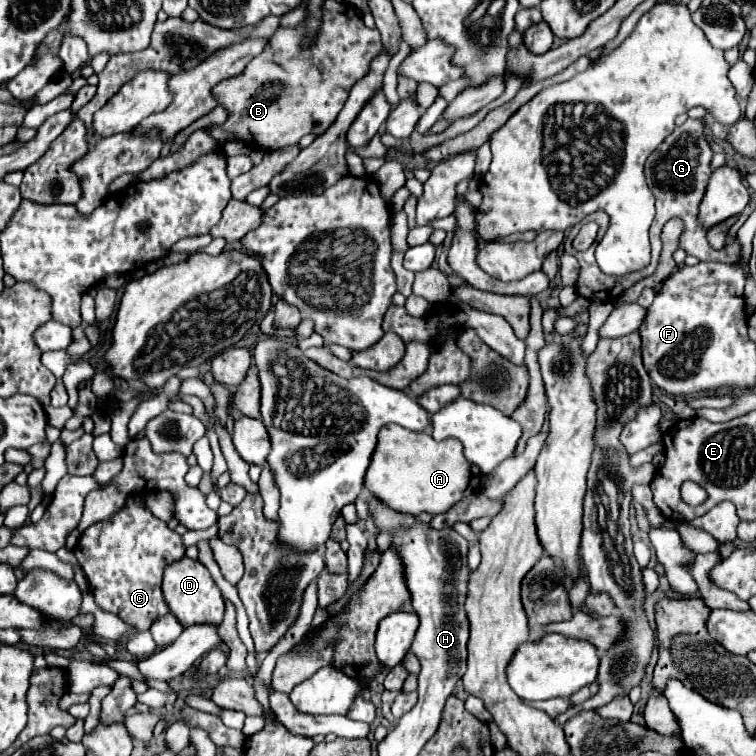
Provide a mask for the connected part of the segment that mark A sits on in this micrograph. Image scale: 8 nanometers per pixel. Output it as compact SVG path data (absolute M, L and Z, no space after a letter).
M387 424L387 428L379 432L379 444L373 452L371 468L367 470L367 476L365 476L365 486L369 488L369 492L373 496L379 496L379 500L383 500L389 508L411 512L411 514L427 512L431 516L451 510L461 498L477 492L479 485L480 476L474 476L471 472L471 464L463 456L463 444L459 444L459 440L449 438L449 440L437 442L427 432L411 432L397 424Z

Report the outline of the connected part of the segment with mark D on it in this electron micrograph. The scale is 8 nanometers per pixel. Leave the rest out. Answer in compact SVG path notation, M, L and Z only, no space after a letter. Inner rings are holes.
M183 558L171 566L167 566L163 576L163 596L171 610L171 614L187 628L193 624L213 624L219 626L223 622L223 598L221 590L213 582L209 570L191 558Z

